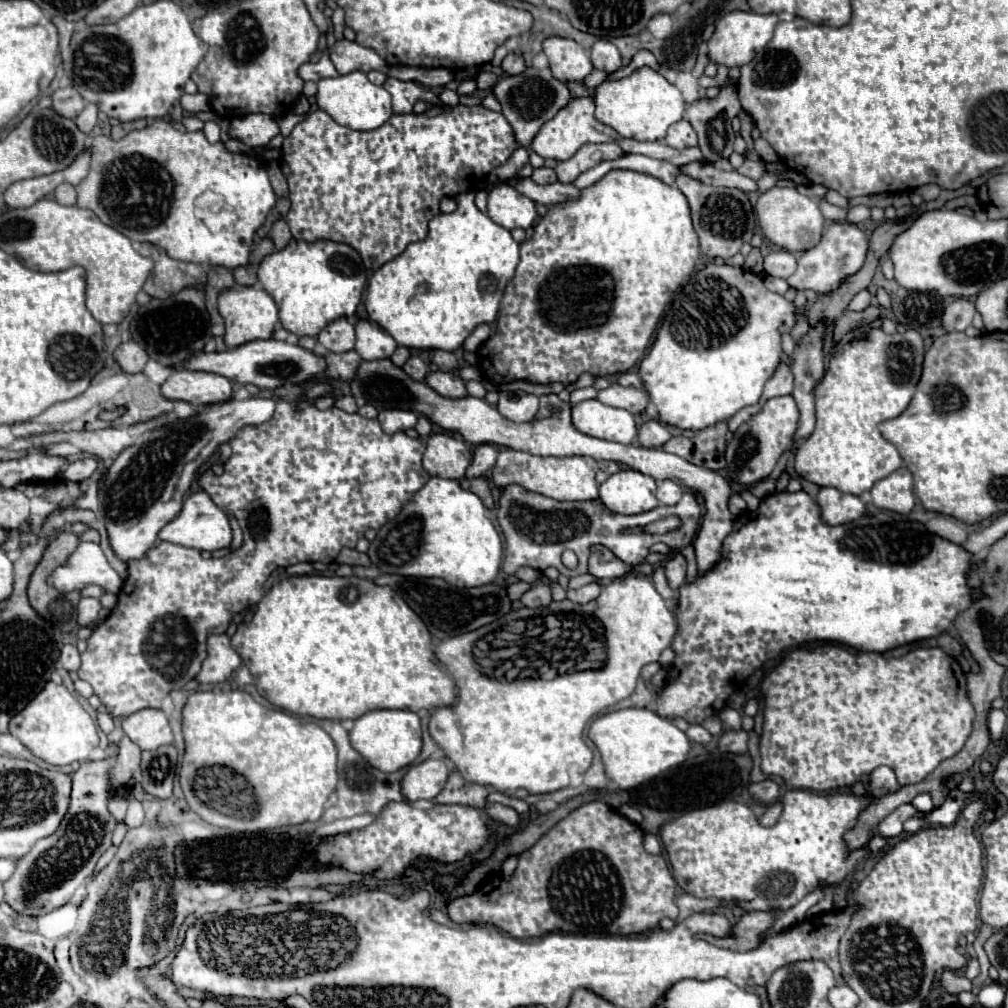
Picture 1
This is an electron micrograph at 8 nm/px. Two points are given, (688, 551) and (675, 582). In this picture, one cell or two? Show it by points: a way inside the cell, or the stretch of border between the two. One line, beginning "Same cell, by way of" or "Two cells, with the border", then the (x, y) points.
Two cells, with the border (679, 551), (686, 558), (687, 561), (687, 582)

